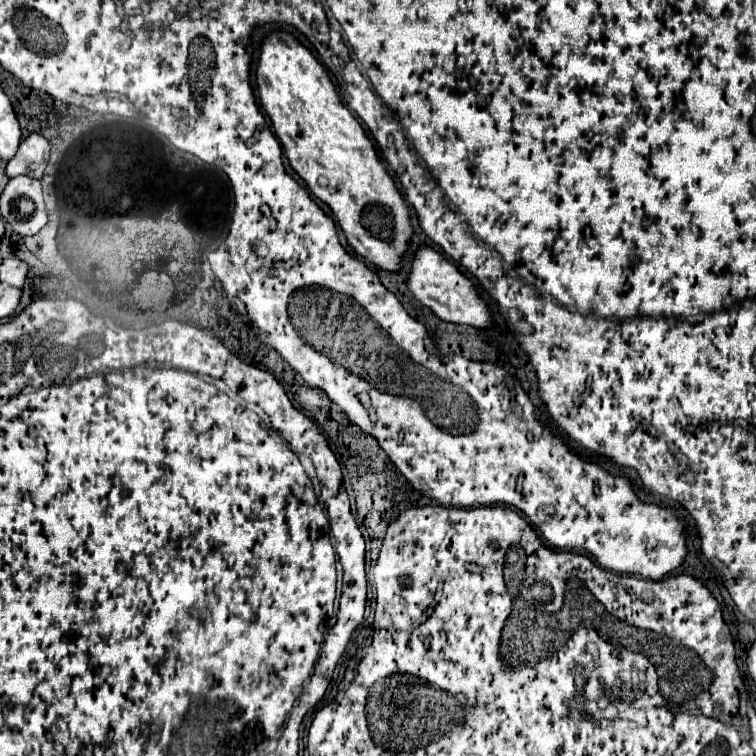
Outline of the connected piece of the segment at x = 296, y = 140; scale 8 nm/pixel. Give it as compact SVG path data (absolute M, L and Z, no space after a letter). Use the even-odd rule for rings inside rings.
M271 32L261 46L261 56L257 64L257 88L261 106L271 120L275 136L283 144L291 168L303 178L307 188L331 208L337 224L347 238L347 244L377 268L387 272L401 272L407 244L413 236L409 208L387 168L383 166L381 158L377 156L373 142L369 140L357 118L349 112L349 108L343 106L341 98L337 96L337 90L325 66L291 34Z

